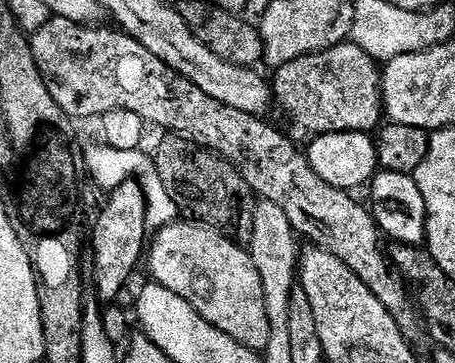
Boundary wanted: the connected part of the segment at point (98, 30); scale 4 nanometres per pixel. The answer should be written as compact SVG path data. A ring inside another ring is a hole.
M53 16L38 32L32 33L31 45L35 66L41 71L41 77L47 90L51 92L51 98L68 116L80 122L89 120L92 116L106 116L116 108L131 110L131 114L139 114L139 118L143 118L146 125L153 127L154 124L157 128L166 128L166 133L181 136L193 144L198 144L200 148L214 152L243 177L254 194L260 199L275 202L275 206L279 206L279 210L287 214L298 237L305 239L306 236L310 245L335 254L335 258L339 258L343 266L351 269L368 286L371 294L375 294L375 298L379 298L379 302L387 306L405 340L417 342L421 332L423 336L422 313L415 307L408 291L391 271L386 249L381 249L383 233L366 205L364 208L359 201L352 200L349 197L352 195L346 189L323 182L323 178L319 178L319 174L315 174L315 170L309 164L308 155L302 149L300 152L279 129L272 128L267 122L268 119L243 114L243 110L235 110L232 106L223 106L223 102L215 102L215 98L203 94L199 86L195 86L178 72L171 71L166 64L159 62L159 58L155 58L151 50L135 42L135 38L125 35L116 27L105 27L69 22L67 18Z

